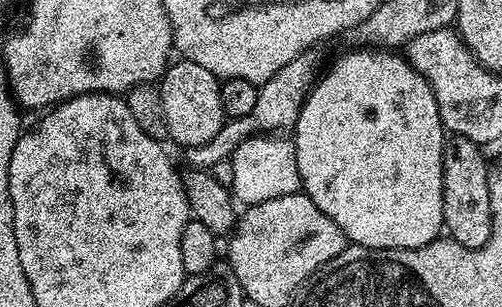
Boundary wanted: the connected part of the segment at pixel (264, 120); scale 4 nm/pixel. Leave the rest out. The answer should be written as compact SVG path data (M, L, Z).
M314 52L296 56L296 60L280 68L280 72L272 76L272 80L258 86L256 105L252 107L252 112L248 112L248 116L223 121L220 132L216 132L216 136L212 136L208 144L185 147L184 154L187 162L185 165L191 170L213 171L216 164L227 161L234 155L236 148L245 138L252 138L256 134L293 131L296 120L300 116L300 108L310 95L310 89L314 87L319 74L318 58Z

